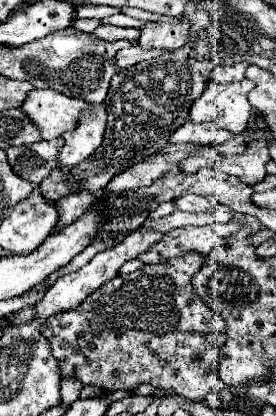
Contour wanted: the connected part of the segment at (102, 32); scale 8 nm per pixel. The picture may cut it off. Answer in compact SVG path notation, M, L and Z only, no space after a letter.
M101 24L97 30L91 32L91 36L99 38L99 40L107 40L107 42L113 42L113 40L137 42L141 32L135 30L135 28L117 28L117 26L111 26L111 24Z

